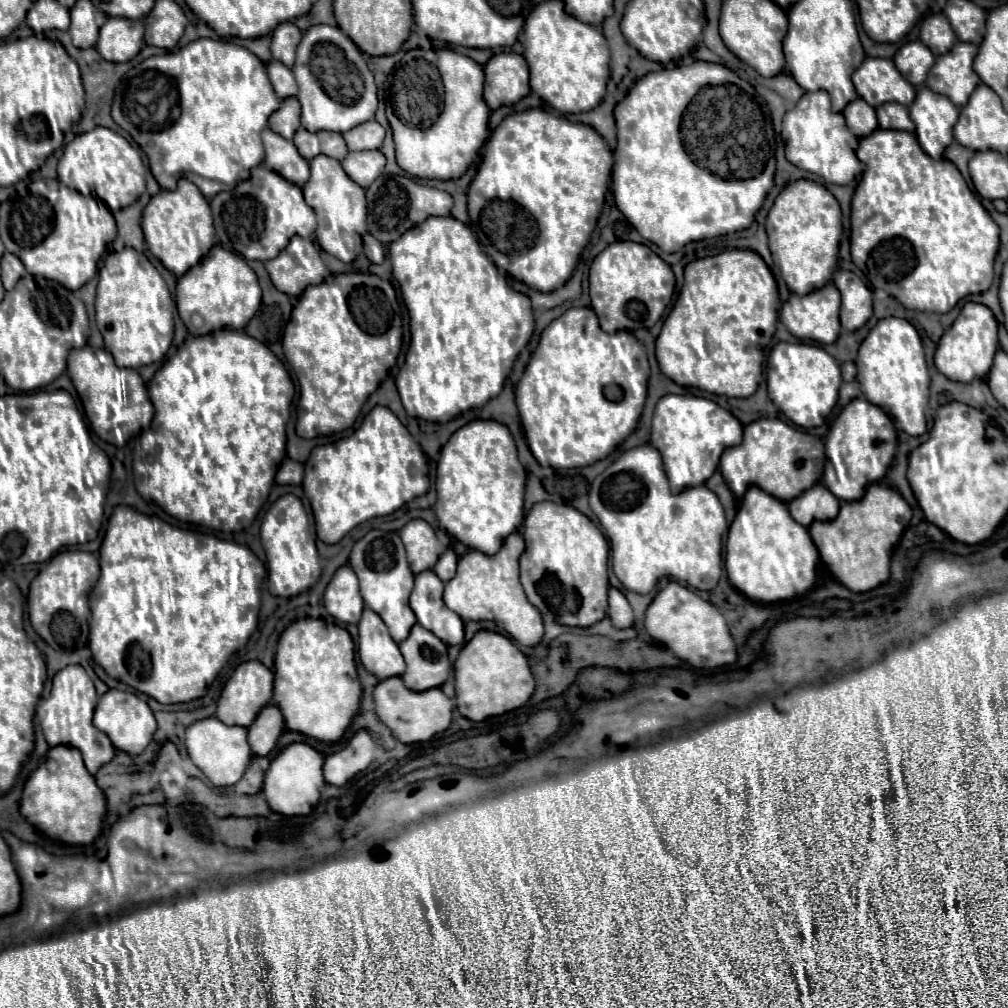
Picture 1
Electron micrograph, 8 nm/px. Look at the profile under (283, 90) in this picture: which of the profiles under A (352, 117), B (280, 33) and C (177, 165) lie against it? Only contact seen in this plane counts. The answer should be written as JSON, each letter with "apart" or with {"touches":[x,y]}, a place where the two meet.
{"A":{"touches":[296,82]},"B":{"touches":[283,63]},"C":{"touches":[271,83]}}

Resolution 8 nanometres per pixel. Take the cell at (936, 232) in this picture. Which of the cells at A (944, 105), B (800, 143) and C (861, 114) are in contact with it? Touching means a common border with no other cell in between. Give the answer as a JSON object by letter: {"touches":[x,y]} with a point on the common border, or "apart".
{"A":{"touches":[923,149]},"B":{"touches":[859,159]},"C":{"touches":[869,133]}}

